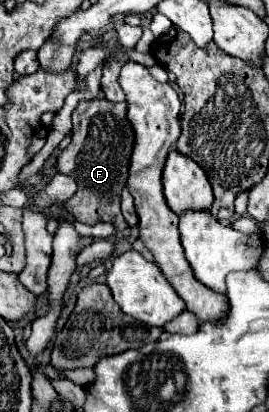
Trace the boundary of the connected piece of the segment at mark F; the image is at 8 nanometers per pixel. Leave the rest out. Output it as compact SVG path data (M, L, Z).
M107 99L79 103L73 113L73 139L57 157L57 171L77 181L75 195L65 203L65 209L77 221L87 225L109 221L117 231L127 229L121 213L121 191L127 187L133 147L135 133L127 119L127 103L111 103Z

